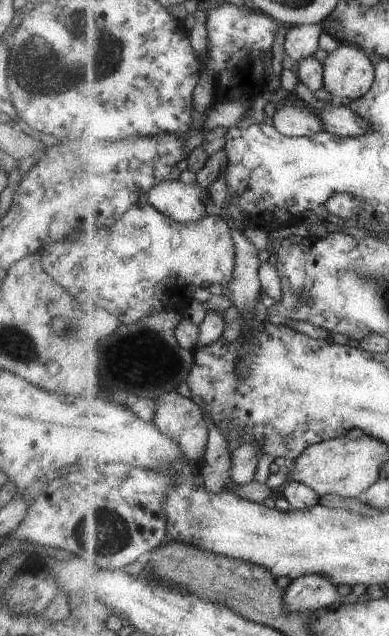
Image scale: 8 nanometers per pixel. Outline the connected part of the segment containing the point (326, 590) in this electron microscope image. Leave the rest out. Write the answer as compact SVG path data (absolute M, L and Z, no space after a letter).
M313 574L294 579L284 593L284 609L289 612L313 612L331 604L343 604L339 601L337 586L327 576Z

